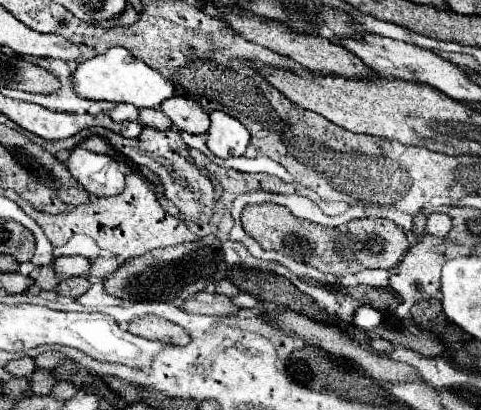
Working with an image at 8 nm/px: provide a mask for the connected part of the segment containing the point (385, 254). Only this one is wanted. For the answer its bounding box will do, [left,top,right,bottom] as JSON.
[242,204,410,276]

